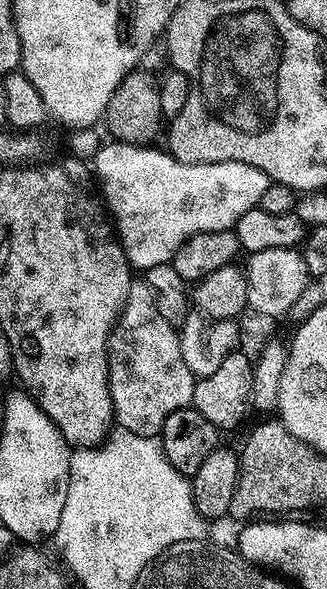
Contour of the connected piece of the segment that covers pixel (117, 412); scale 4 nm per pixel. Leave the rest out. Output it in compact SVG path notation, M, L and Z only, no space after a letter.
M147 282L133 283L108 336L108 389L115 423L139 436L159 437L166 418L192 403L197 377L184 361L181 333L158 314L156 293Z

